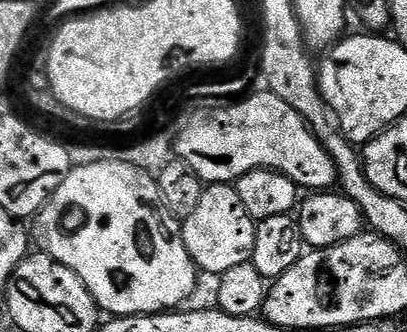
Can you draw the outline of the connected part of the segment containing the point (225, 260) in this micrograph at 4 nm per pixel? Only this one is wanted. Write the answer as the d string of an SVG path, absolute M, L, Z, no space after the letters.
M207 184L200 195L200 203L192 215L181 222L181 227L184 247L188 247L188 255L203 274L219 277L229 268L249 261L254 256L256 222L248 215L244 203L240 203L240 195L233 184Z

